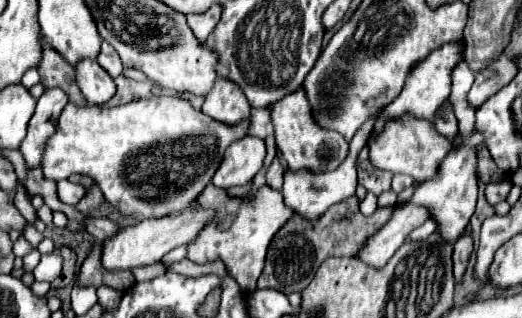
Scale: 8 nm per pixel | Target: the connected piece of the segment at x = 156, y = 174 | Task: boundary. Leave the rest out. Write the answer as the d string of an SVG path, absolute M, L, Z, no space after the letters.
M152 96L134 100L124 106L76 106L68 102L58 118L56 132L46 140L42 154L42 172L46 180L60 182L70 174L84 174L96 180L106 202L116 206L124 216L166 216L190 208L212 180L226 148L246 134L250 120L240 126L224 126L210 116L192 108L188 100L178 96Z

